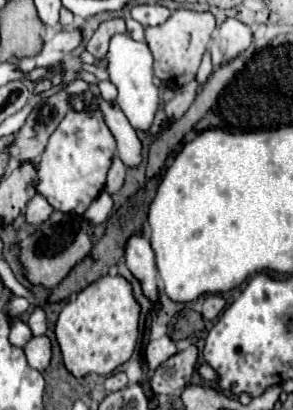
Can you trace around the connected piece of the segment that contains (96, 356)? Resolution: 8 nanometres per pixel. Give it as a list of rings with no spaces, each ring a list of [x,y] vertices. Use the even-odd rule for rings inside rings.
[[[115,275],[101,277],[81,293],[77,293],[59,313],[55,325],[55,337],[61,349],[65,369],[81,379],[89,373],[111,375],[119,365],[123,365],[137,343],[137,321],[139,321],[139,305],[133,299],[131,285]]]

